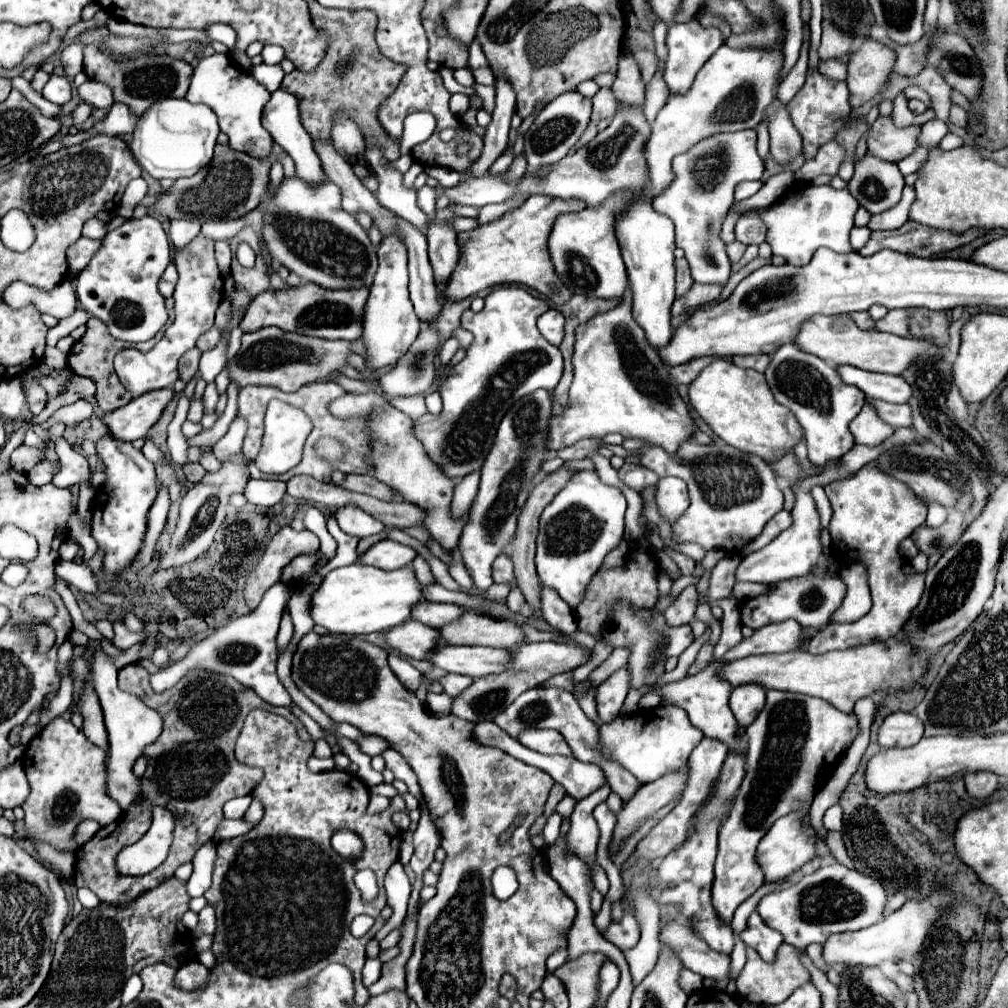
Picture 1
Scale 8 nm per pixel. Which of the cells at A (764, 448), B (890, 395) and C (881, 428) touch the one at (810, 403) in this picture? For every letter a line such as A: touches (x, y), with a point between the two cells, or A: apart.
A: touches (783, 405)
B: touches (851, 384)
C: touches (852, 420)

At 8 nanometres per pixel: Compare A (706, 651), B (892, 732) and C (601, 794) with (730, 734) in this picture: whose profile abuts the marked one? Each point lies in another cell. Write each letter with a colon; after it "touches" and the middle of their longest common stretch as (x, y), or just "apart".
A: touches (698, 672)
B: apart
C: apart

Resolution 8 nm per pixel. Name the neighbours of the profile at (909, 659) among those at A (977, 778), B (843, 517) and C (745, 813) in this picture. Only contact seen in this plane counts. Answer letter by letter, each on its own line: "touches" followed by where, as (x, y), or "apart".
A: apart
B: touches (852, 647)
C: touches (811, 696)

